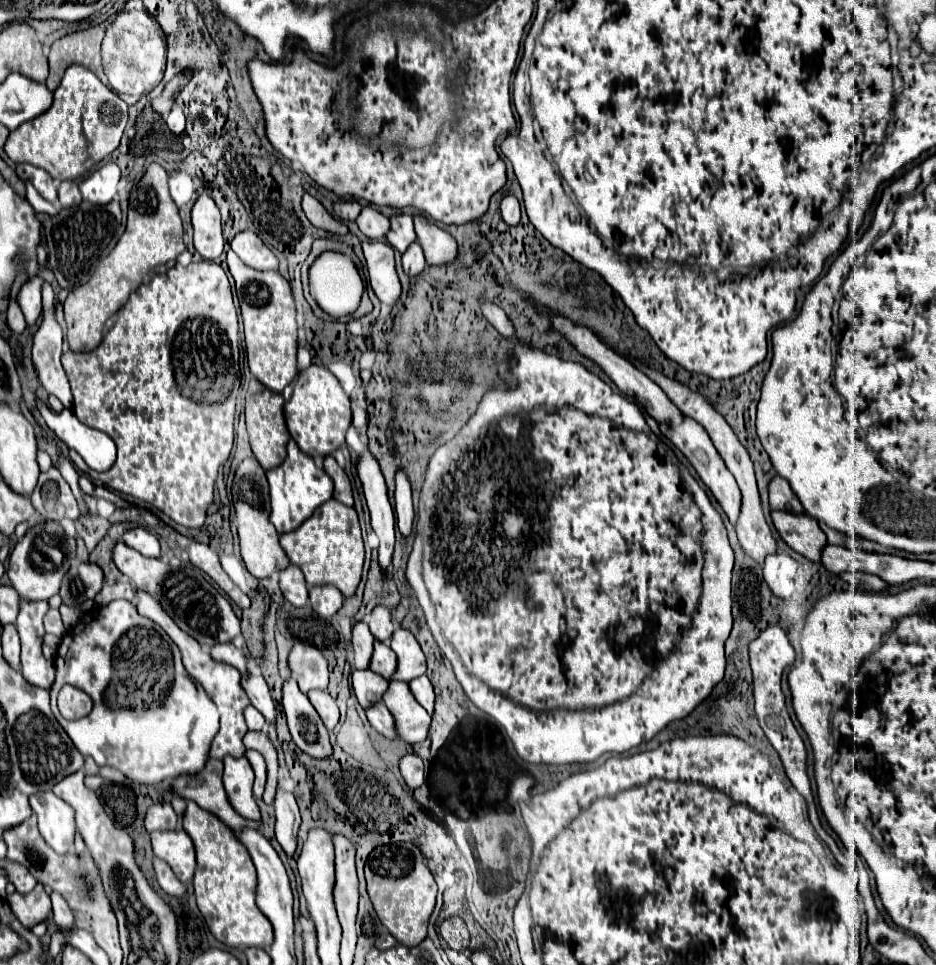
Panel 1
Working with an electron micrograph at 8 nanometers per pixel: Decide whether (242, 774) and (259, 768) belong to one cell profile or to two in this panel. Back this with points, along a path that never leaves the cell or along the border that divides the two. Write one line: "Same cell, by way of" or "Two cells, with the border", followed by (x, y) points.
Two cells, with the border (245, 755), (249, 759), (249, 762), (251, 763), (254, 772), (254, 786), (252, 787), (252, 791), (256, 799)

